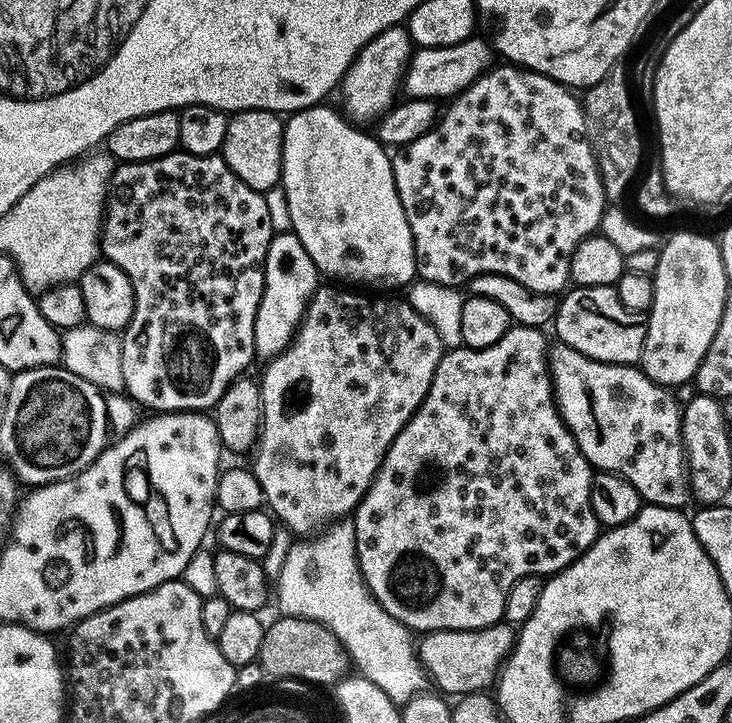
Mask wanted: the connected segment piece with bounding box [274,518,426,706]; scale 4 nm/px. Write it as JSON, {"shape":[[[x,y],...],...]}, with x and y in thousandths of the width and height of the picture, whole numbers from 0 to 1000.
{"shape":[[[480,718],[458,721],[430,744],[400,751],[385,781],[385,794],[376,798],[374,830],[383,834],[381,845],[387,851],[428,858],[454,873],[474,902],[485,928],[511,943],[511,949],[516,949],[516,954],[527,959],[542,976],[552,975],[560,964],[581,956],[582,928],[570,907],[566,876],[549,860],[544,860],[544,855],[527,849],[527,844],[522,844],[519,834],[508,826],[508,817],[503,815],[497,795],[492,791],[492,779],[486,770],[486,728]]]}

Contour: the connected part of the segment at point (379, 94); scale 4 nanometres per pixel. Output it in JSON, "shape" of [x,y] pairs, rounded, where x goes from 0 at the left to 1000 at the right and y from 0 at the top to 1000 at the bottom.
{"shape":[[[552,36],[529,39],[522,41],[515,50],[488,72],[486,79],[481,83],[480,91],[475,94],[475,101],[470,104],[467,112],[467,127],[470,122],[470,149],[482,167],[497,169],[492,166],[505,166],[514,169],[525,159],[530,151],[536,149],[542,142],[542,130],[548,126],[548,111],[552,108],[552,100],[556,97],[557,86],[563,79],[566,62],[561,50],[557,48],[557,40]]]}

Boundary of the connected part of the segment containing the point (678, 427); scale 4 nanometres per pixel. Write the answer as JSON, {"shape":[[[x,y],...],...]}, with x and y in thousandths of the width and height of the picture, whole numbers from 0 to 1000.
{"shape":[[[760,479],[751,487],[757,557],[772,593],[787,607],[786,618],[801,632],[810,649],[839,653],[872,678],[876,693],[906,703],[939,704],[948,682],[940,651],[940,632],[932,618],[932,564],[911,535],[902,535],[862,503],[829,503],[801,495],[783,481]]]}

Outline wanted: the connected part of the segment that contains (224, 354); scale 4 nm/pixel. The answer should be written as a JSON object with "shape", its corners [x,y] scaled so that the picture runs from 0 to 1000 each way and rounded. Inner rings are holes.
{"shape":[[[242,207],[230,216],[223,216],[214,221],[201,221],[199,224],[178,224],[176,227],[160,225],[153,235],[153,253],[148,263],[148,274],[142,285],[142,308],[137,317],[137,347],[141,358],[153,364],[158,369],[164,369],[175,382],[182,393],[183,423],[182,437],[178,440],[173,452],[167,459],[165,469],[165,492],[167,492],[167,523],[169,524],[168,541],[193,566],[208,564],[209,571],[220,570],[272,570],[275,567],[294,566],[295,557],[303,550],[303,545],[322,526],[329,524],[335,519],[333,515],[344,503],[344,497],[351,497],[352,488],[347,479],[347,440],[352,434],[352,423],[358,418],[358,401],[361,400],[361,364],[366,355],[369,346],[369,335],[374,325],[374,314],[372,315],[372,293],[366,289],[367,272],[358,266],[347,264],[342,257],[336,257],[336,252],[331,252],[331,246],[325,246],[325,241],[320,241],[320,235],[314,235],[314,230],[306,221],[305,214],[294,216],[266,216],[250,207]]]}

